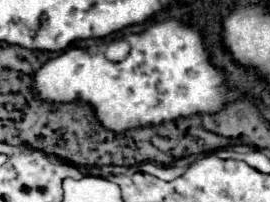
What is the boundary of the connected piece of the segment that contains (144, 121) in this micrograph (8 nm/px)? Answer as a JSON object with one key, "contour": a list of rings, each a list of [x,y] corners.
{"contour":[[[177,21],[153,23],[145,33],[133,35],[133,53],[121,63],[111,63],[103,55],[105,45],[99,47],[99,53],[89,53],[85,49],[67,49],[55,59],[49,59],[35,73],[35,91],[39,99],[45,101],[85,101],[91,103],[97,111],[99,121],[107,129],[125,131],[133,125],[151,125],[173,121],[179,117],[187,117],[193,113],[215,113],[225,107],[231,99],[239,95],[223,87],[223,77],[217,67],[213,67],[207,59],[207,49],[201,39],[201,33],[191,27],[181,27]]]}

